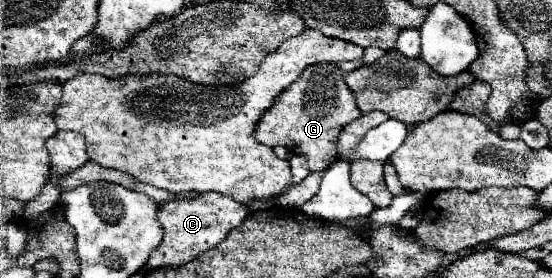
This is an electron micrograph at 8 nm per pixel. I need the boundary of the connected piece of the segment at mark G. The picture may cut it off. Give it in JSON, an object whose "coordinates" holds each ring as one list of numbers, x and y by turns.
{"coordinates":[[332,62,306,66,304,74,292,86,288,86,276,102,272,102,270,110,266,110,256,124,254,138,266,146,284,146,294,154,306,154,308,166,312,172,326,170,332,162,336,162,336,138,340,130,360,118,362,112,356,106,356,98,348,84,344,82,342,70]]}

